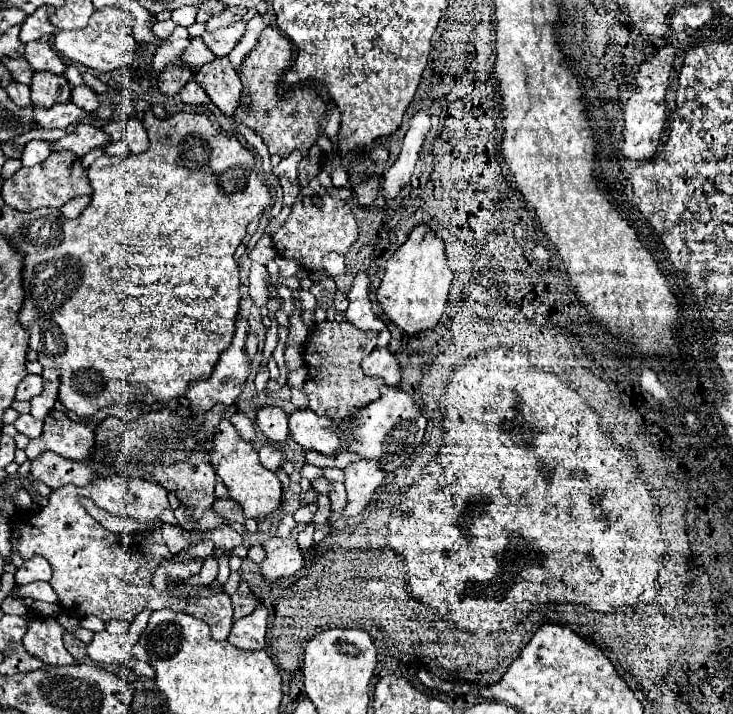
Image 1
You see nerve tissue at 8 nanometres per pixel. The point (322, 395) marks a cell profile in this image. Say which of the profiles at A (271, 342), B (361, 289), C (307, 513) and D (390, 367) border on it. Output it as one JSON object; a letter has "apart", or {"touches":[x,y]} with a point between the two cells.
{"A":"apart","B":{"touches":[360,329]},"C":"apart","D":{"touches":[365,373]}}

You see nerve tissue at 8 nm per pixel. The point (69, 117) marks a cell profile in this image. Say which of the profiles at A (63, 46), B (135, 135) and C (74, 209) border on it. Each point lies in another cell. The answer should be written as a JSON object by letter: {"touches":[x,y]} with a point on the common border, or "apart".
{"A":"apart","B":"apart","C":"apart"}

